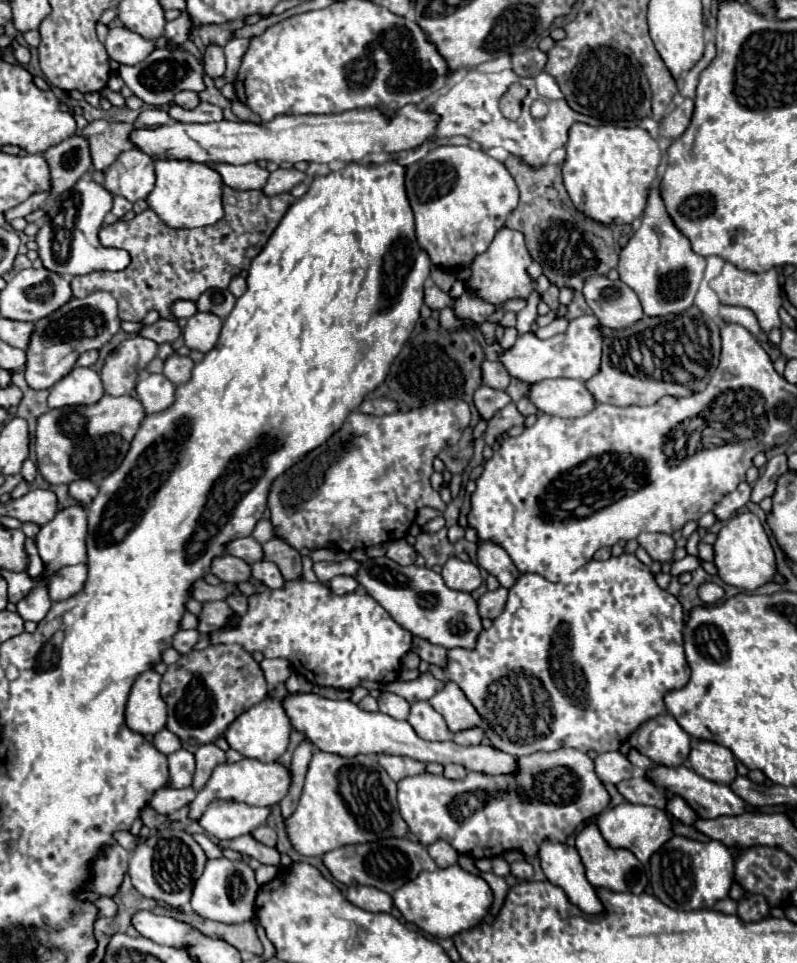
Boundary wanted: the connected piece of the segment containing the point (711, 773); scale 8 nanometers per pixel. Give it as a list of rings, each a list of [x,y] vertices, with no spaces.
[[[693,741],[689,763],[697,775],[713,783],[731,785],[731,781],[737,777],[733,753],[717,743]]]

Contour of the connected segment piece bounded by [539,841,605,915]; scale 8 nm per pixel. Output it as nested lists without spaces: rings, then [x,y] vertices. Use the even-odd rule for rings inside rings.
[[[547,841],[539,851],[539,861],[545,877],[553,885],[561,887],[567,899],[573,905],[577,905],[583,913],[587,915],[605,913],[605,907],[597,897],[597,889],[585,877],[585,867],[575,847],[553,845]]]

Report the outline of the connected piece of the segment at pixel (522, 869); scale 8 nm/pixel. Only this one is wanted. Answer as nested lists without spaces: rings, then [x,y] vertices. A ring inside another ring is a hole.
[[[517,861],[511,863],[511,875],[521,879],[521,881],[529,881],[533,877],[533,867],[527,861]]]

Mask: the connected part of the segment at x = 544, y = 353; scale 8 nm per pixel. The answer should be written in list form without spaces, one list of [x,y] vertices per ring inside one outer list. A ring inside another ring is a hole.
[[[595,315],[577,317],[569,321],[565,333],[555,335],[551,339],[539,339],[535,333],[517,335],[513,347],[499,353],[499,361],[505,365],[511,377],[517,377],[525,383],[537,383],[539,379],[553,377],[571,377],[587,381],[595,371],[599,371],[599,355],[601,355],[601,339],[599,339],[599,319]]]

